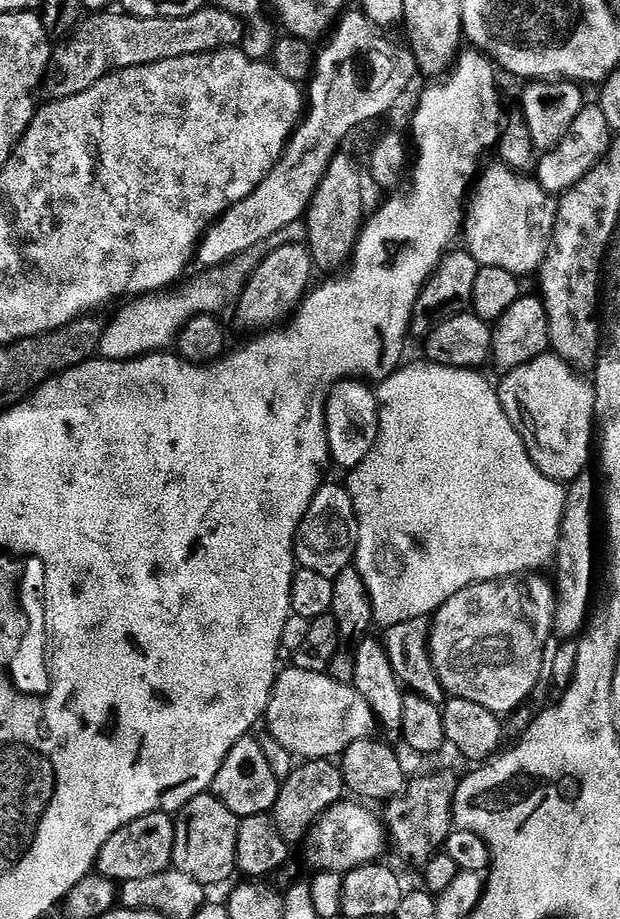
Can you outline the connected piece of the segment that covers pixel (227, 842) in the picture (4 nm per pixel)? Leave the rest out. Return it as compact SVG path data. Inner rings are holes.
M215 795L196 796L175 817L176 833L172 847L171 867L197 878L216 876L236 860L236 825L238 816L233 809Z

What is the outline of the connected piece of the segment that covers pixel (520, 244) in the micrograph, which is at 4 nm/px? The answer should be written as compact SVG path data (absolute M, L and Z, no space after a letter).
M505 164L497 165L484 174L484 208L472 208L469 212L467 209L465 213L466 246L479 266L504 269L522 278L528 272L535 273L541 265L541 257L533 244L531 218L538 208L534 201L543 198L544 191L531 177L528 179Z

